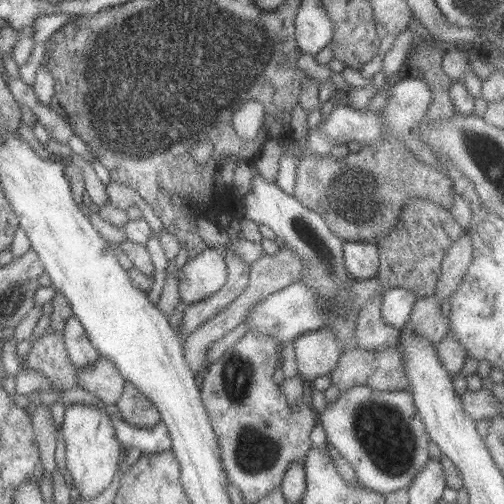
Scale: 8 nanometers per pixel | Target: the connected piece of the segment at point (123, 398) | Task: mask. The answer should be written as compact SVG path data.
M125 381L123 392L116 402L121 419L136 428L152 428L158 424L159 414L153 404L135 386Z

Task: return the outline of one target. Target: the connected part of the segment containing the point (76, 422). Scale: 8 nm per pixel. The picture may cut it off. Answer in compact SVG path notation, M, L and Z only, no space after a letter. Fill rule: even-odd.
M73 403L64 408L59 431L63 435L63 441L65 441L65 470L69 474L67 480L69 486L77 490L78 501L89 501L97 497L111 482L121 459L124 457L124 451L114 438L110 418L111 416L107 415L103 409L94 405Z

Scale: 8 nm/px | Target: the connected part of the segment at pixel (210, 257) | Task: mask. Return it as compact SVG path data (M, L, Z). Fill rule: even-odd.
M205 247L201 253L195 255L183 263L179 272L178 279L178 296L183 304L193 304L207 298L213 292L219 290L226 281L226 264L223 258L223 253L218 247Z

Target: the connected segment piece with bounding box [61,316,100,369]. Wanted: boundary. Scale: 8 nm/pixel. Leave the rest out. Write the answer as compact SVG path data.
M72 316L69 317L65 321L61 334L69 363L76 369L87 368L87 366L97 362L97 358L100 358L97 351L91 346L83 327L77 319Z

